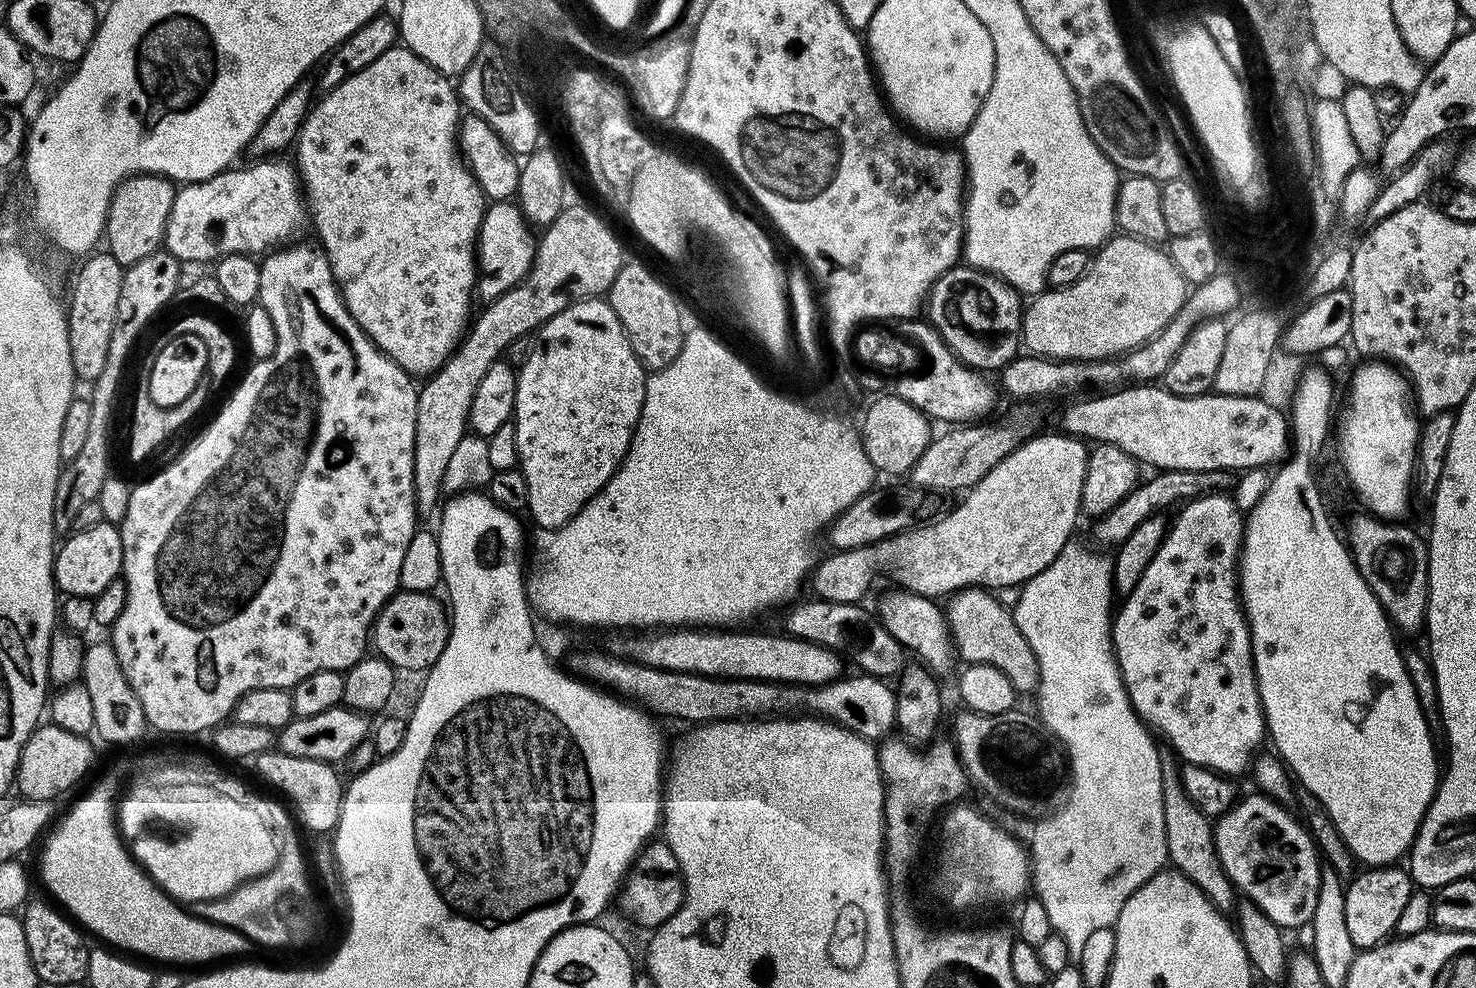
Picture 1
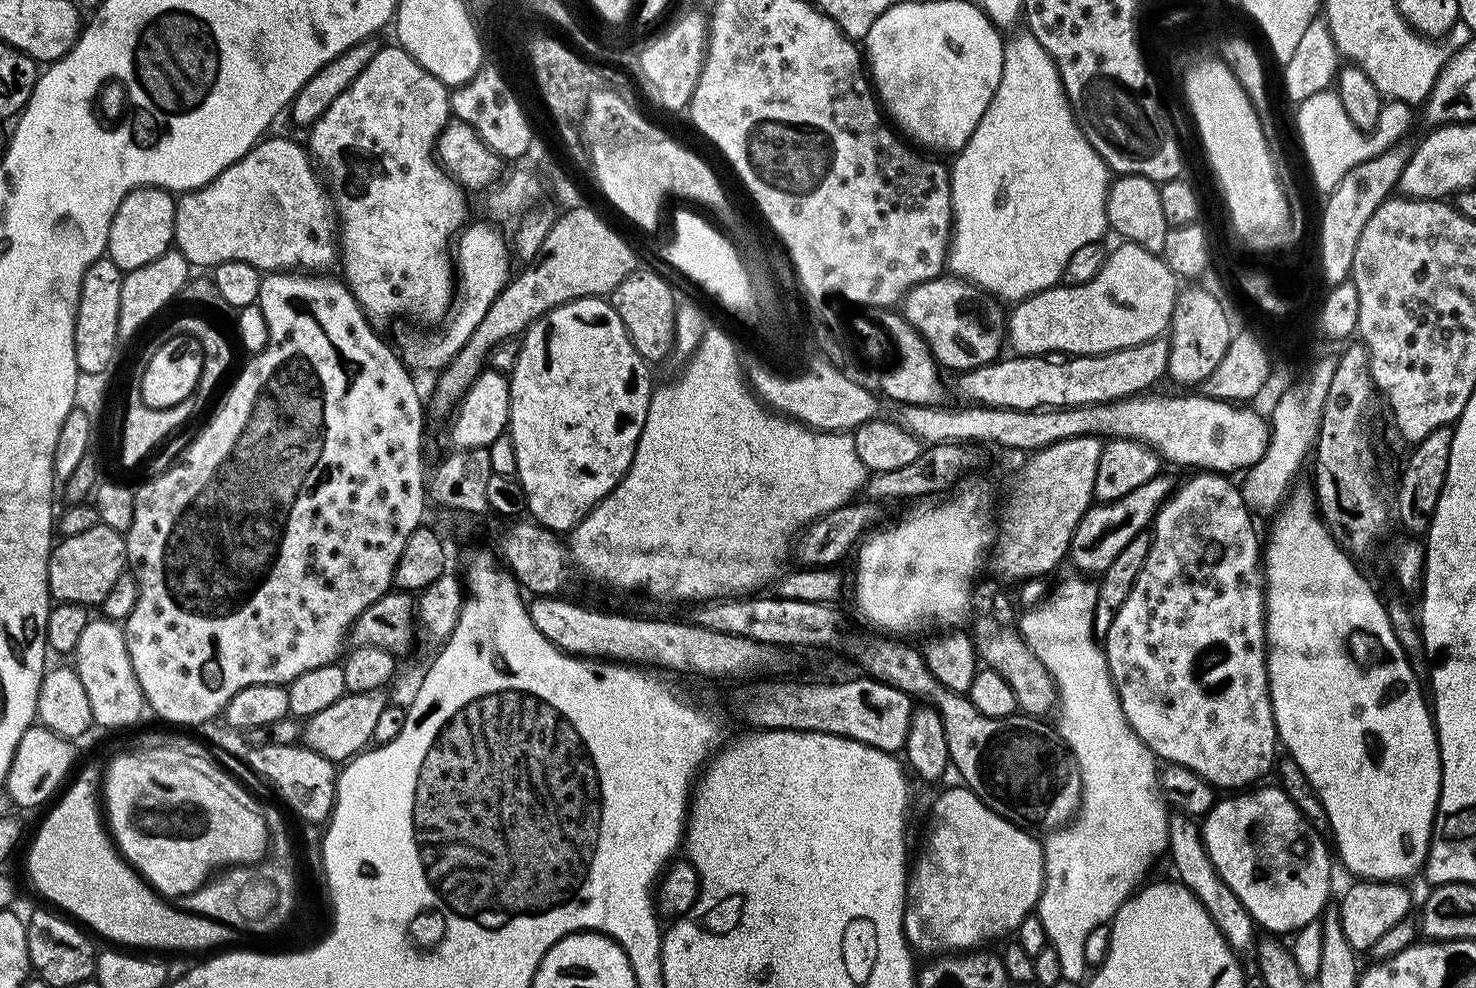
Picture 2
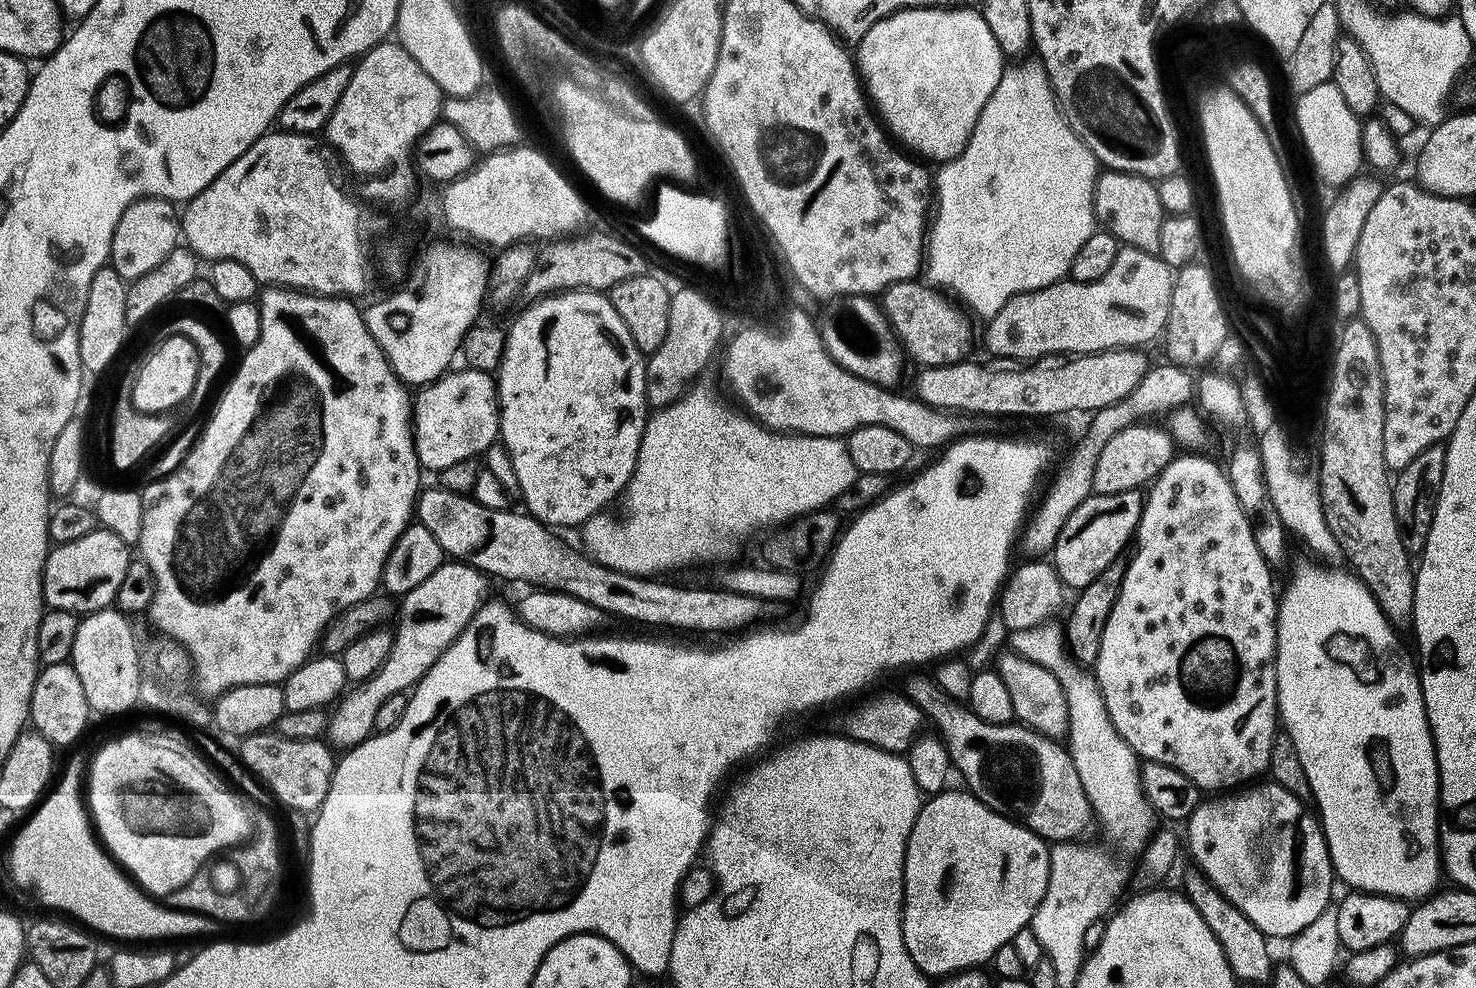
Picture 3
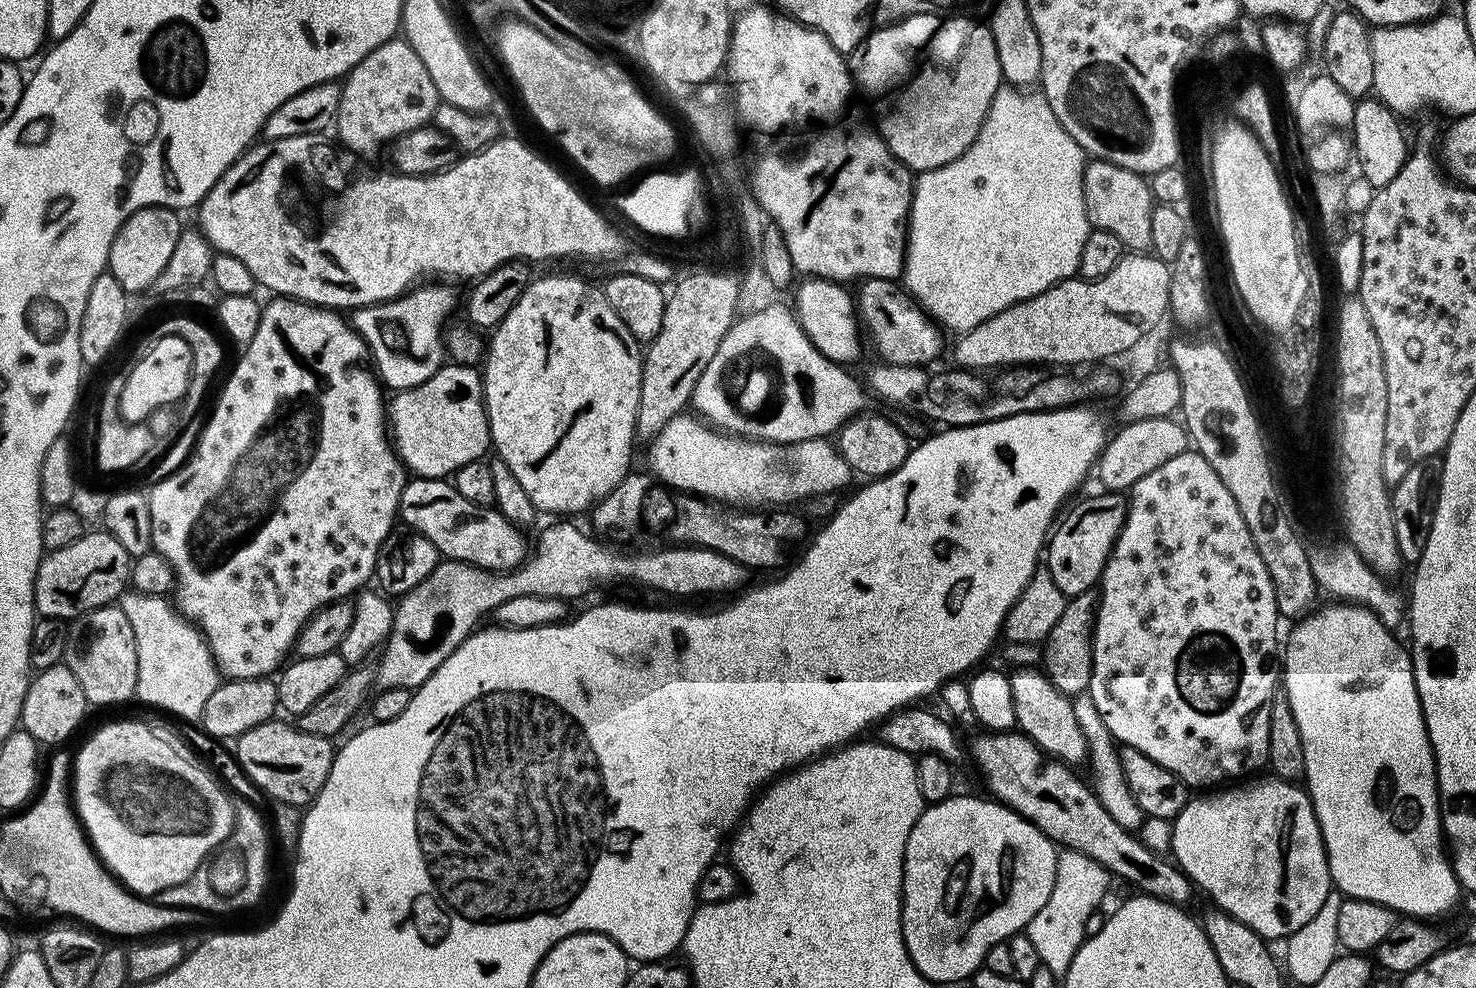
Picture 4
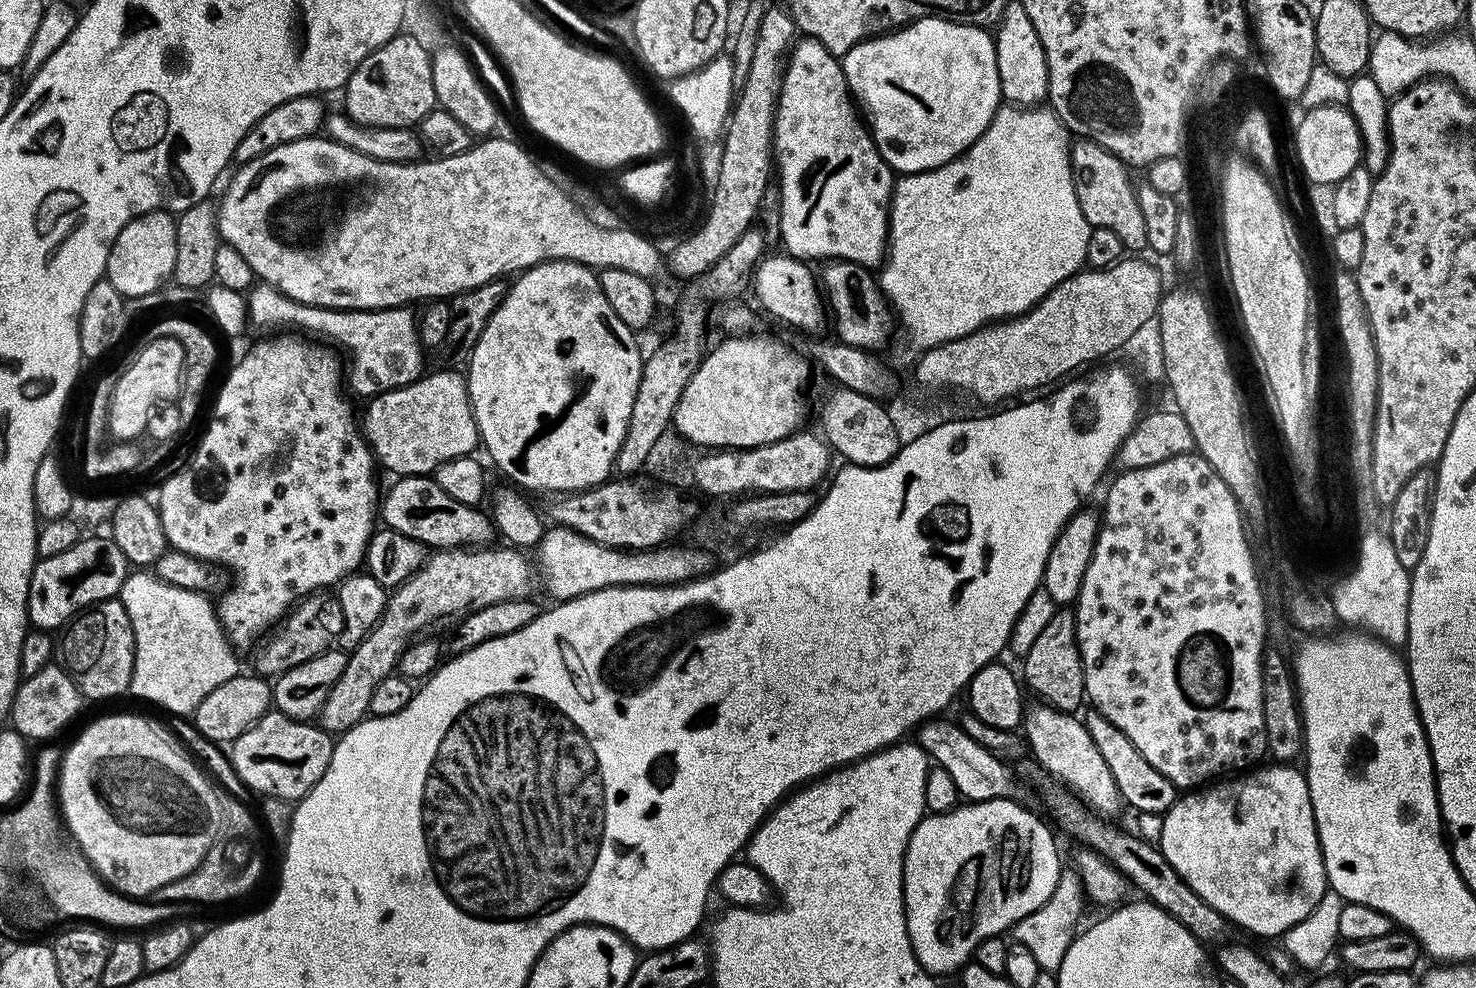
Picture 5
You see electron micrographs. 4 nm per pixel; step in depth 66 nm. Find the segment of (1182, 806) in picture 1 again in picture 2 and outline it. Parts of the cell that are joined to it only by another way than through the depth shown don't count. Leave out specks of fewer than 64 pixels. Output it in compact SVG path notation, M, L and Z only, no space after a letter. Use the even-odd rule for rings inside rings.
M1183 814L1169 815L1166 852L1167 855L1172 855L1175 879L1184 884L1186 890L1190 890L1194 898L1198 898L1198 902L1202 902L1206 914L1210 914L1214 926L1218 926L1222 938L1226 938L1232 951L1237 954L1251 953L1258 943L1258 925L1246 910L1246 906L1238 902L1238 894L1234 894L1234 890L1230 890L1226 882L1222 882L1218 870L1214 870L1214 862L1210 862L1210 854L1206 854L1201 825L1193 817Z

